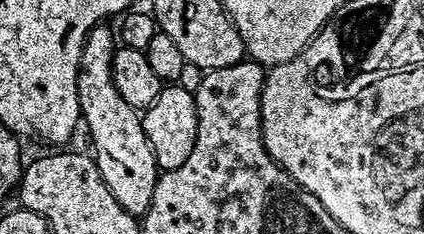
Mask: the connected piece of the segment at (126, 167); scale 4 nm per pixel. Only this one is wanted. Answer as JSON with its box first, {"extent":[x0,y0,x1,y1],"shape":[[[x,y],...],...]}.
{"extent":[76,25,160,217],"shape":[[[106,25],[94,27],[84,41],[84,49],[80,53],[80,69],[76,77],[76,107],[80,112],[84,131],[90,134],[90,143],[94,146],[92,158],[100,169],[100,177],[104,185],[120,201],[120,205],[135,217],[145,215],[150,208],[152,193],[156,189],[156,181],[160,168],[152,145],[144,133],[142,115],[120,93],[116,91],[116,81],[112,81],[112,57],[116,50],[116,35]]]}

